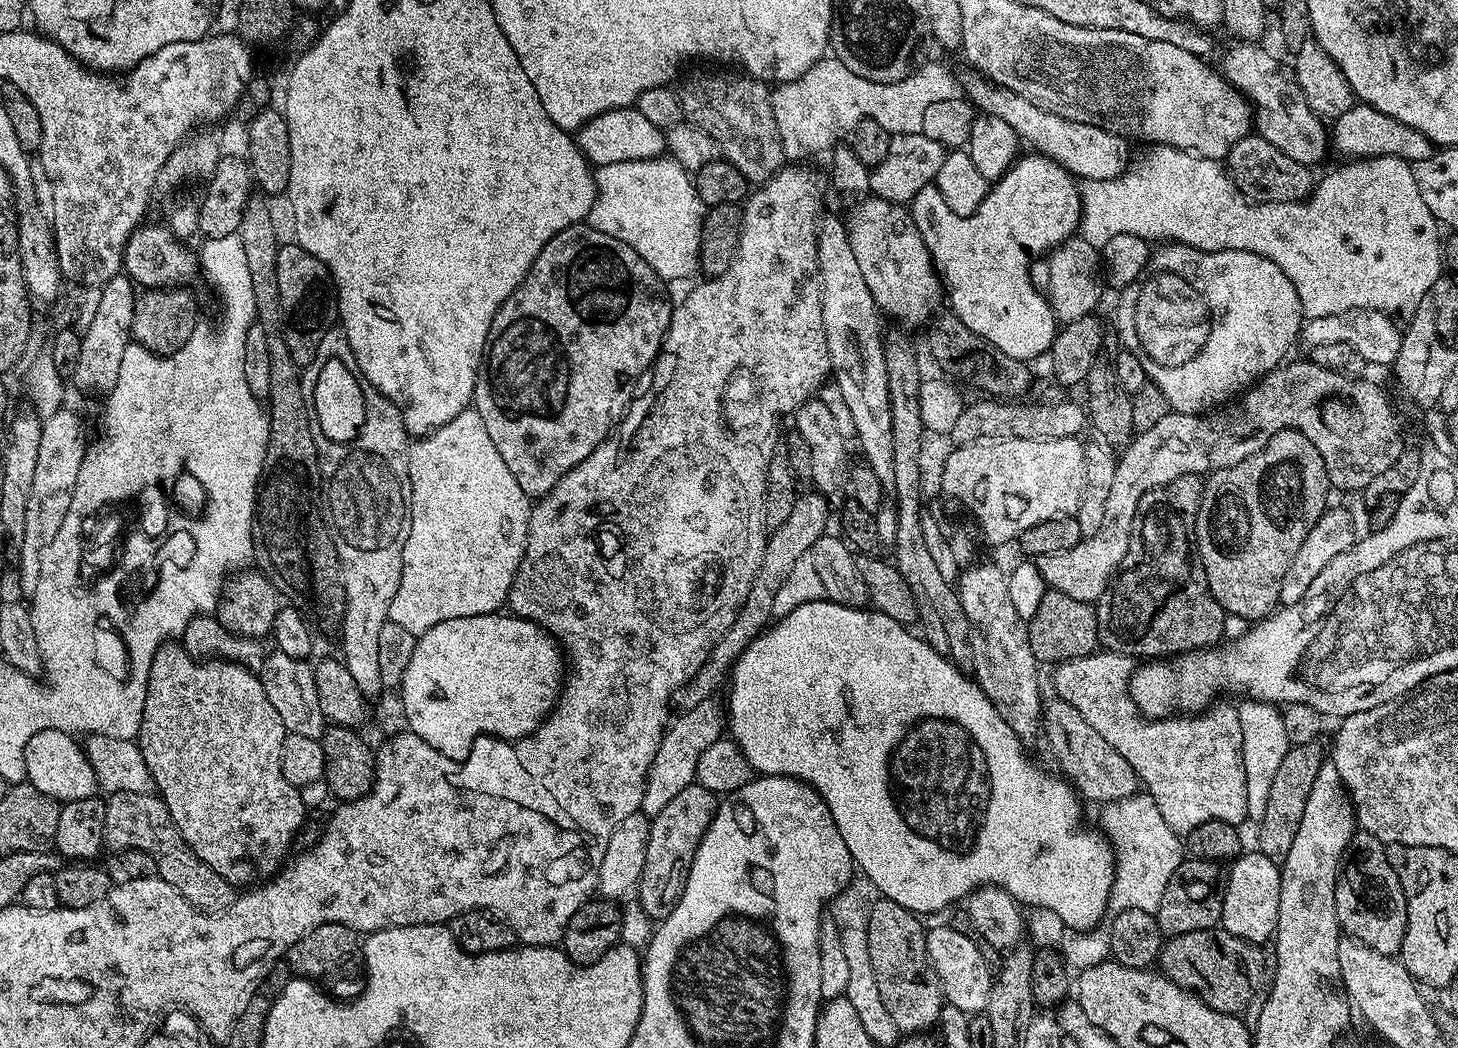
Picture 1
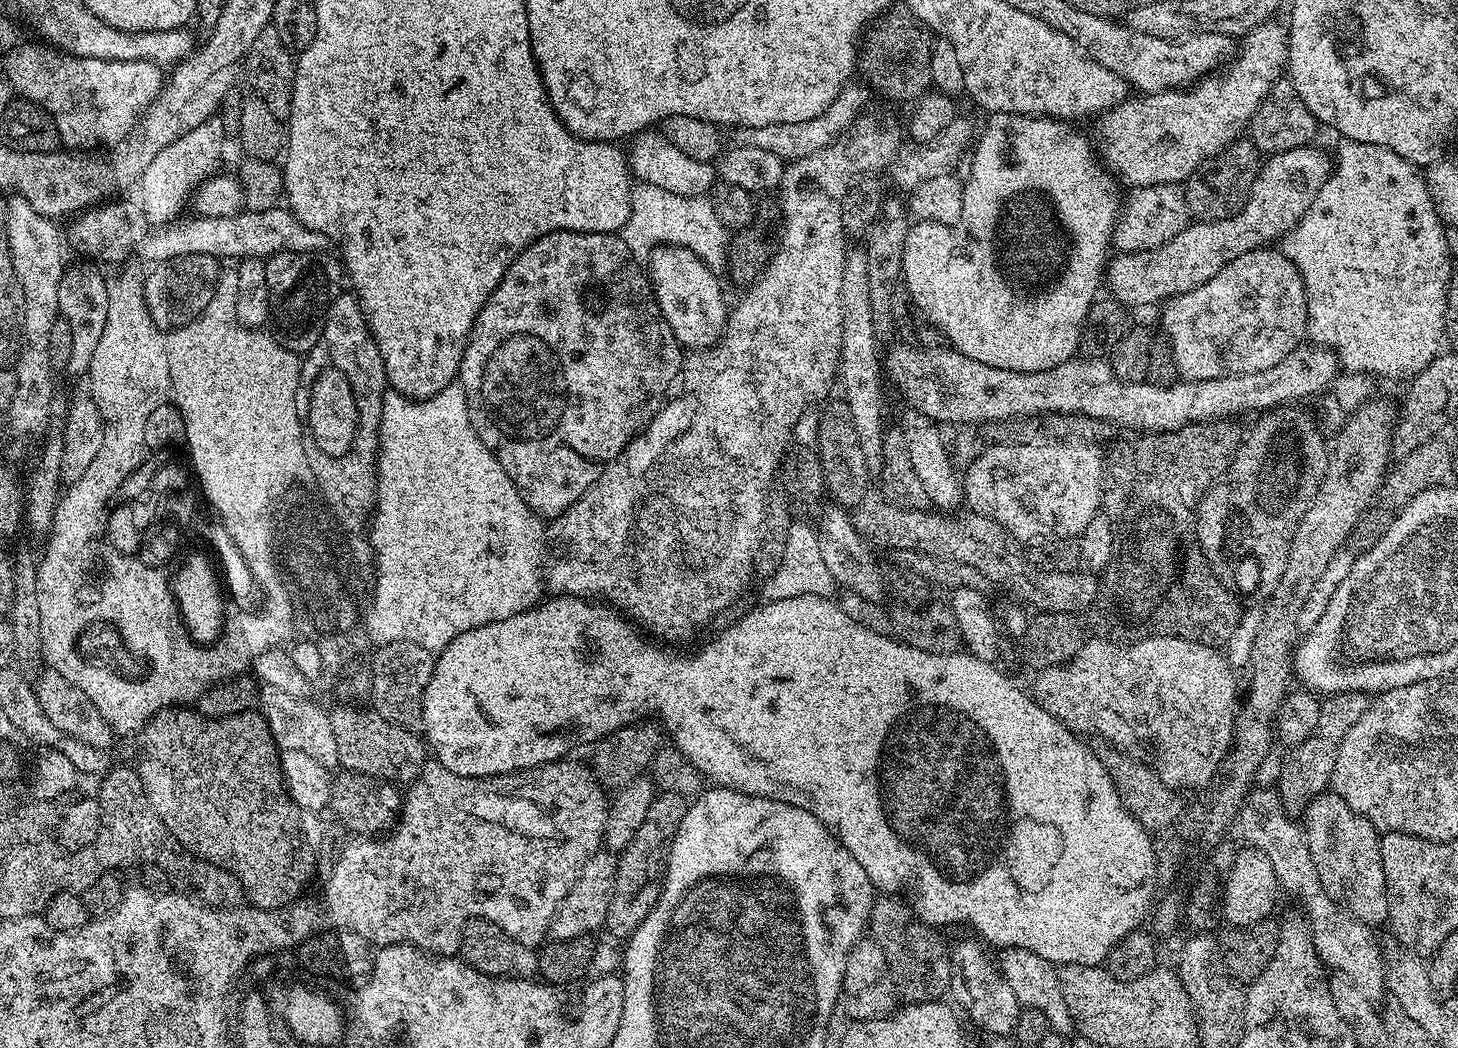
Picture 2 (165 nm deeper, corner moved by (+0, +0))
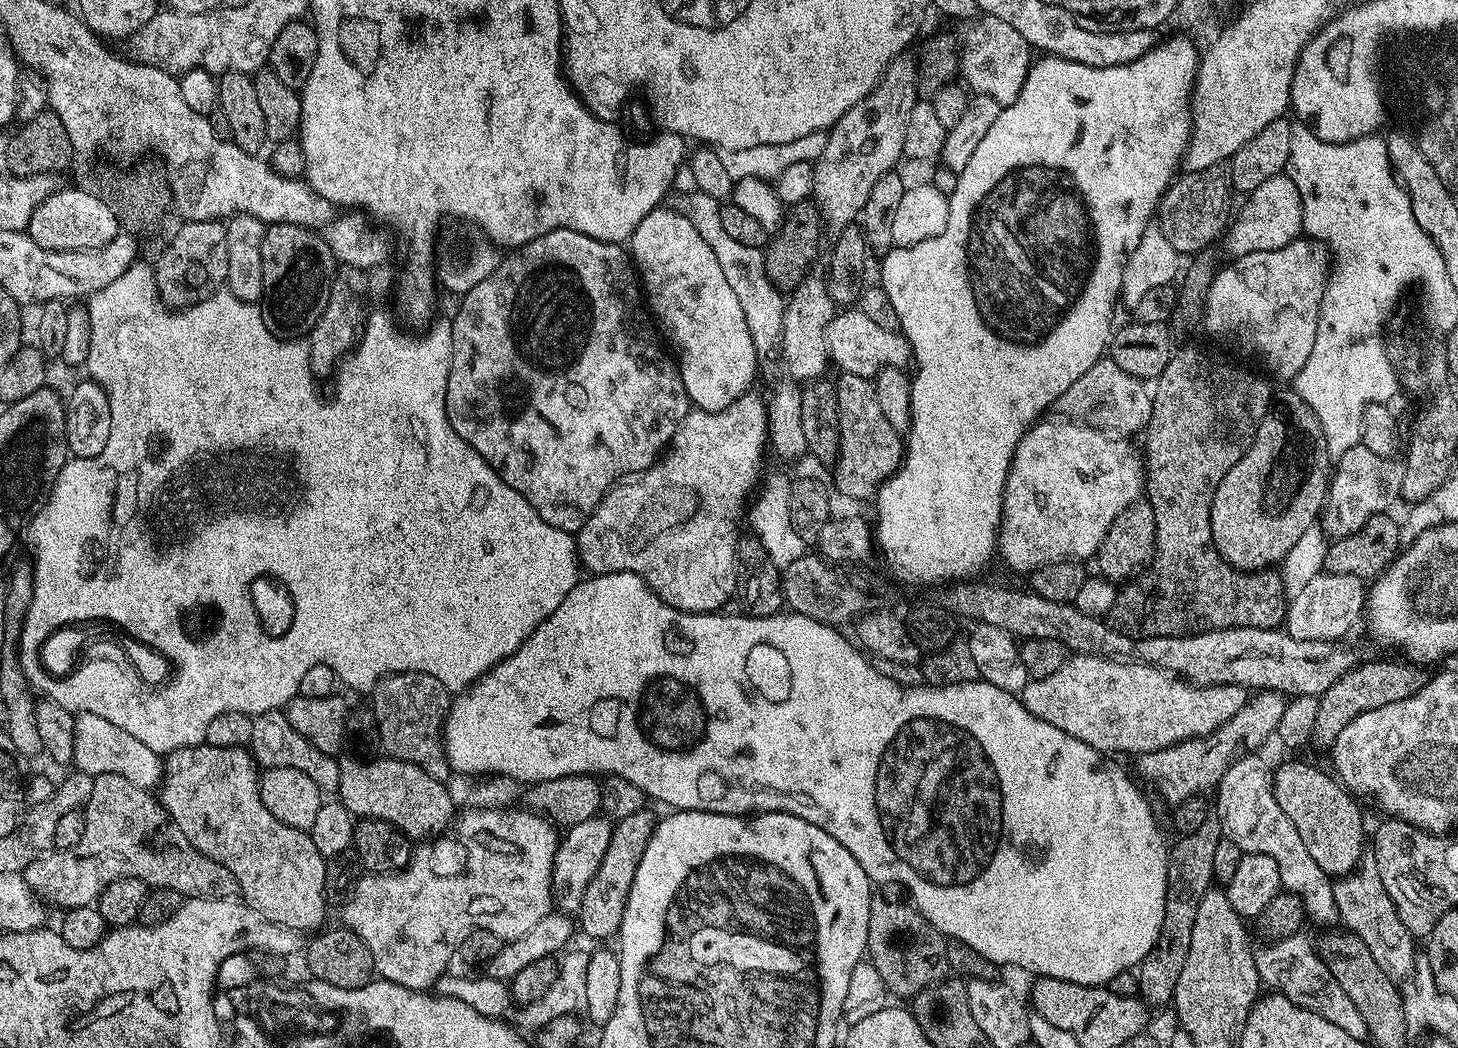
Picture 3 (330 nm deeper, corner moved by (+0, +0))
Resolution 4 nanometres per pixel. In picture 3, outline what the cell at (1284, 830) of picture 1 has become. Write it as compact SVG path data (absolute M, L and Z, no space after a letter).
M1368 660L1357 663L1355 668L1351 668L1330 690L1326 690L1318 697L1320 705L1318 706L1318 722L1314 722L1314 734L1311 738L1313 745L1324 750L1331 749L1332 743L1362 714L1371 708L1386 706L1390 702L1398 702L1418 694L1422 686L1426 686L1430 679L1429 673L1421 665L1396 660Z

